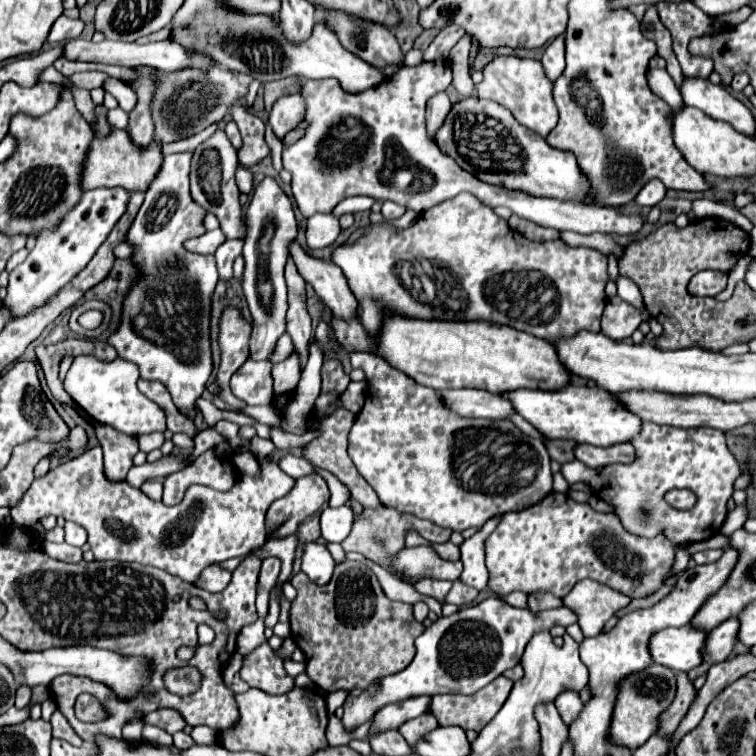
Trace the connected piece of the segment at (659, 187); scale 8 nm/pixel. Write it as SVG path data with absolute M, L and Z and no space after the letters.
M649 180L635 196L635 202L639 206L657 206L665 198L665 194L667 194L667 188L663 186L661 180Z

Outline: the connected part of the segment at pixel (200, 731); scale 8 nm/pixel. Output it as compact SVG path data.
M195 726L191 732L191 738L197 744L213 744L217 740L217 732L213 728L207 728L207 726Z

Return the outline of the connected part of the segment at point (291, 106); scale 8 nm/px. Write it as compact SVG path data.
M291 94L285 98L279 98L269 114L269 126L273 126L277 136L285 136L289 130L297 126L303 118L303 100L299 94Z

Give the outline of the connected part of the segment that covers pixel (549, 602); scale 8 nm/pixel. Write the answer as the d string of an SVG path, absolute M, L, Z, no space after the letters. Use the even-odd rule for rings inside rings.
M535 594L535 596L529 596L529 608L533 610L533 612L539 612L539 610L547 610L547 608L557 608L557 606L561 606L563 602L559 600L559 598L555 598L555 596L551 596L551 594Z

